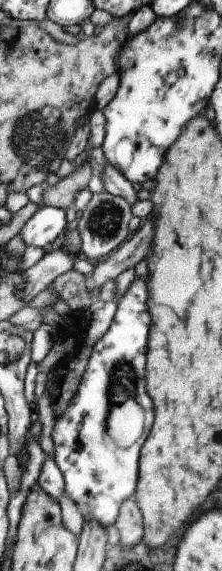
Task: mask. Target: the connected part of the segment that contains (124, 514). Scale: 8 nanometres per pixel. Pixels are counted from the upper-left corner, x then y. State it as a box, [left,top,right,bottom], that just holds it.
[115,497,144,547]

